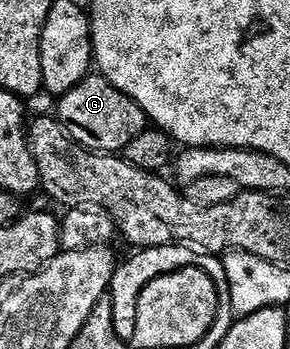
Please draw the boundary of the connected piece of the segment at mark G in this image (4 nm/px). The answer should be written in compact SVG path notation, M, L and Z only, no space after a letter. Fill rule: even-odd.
M99 72L90 73L66 91L57 104L57 119L69 129L70 136L84 147L98 152L116 154L123 151L128 142L132 142L136 134L142 133L150 124L143 108L134 99L116 90Z

